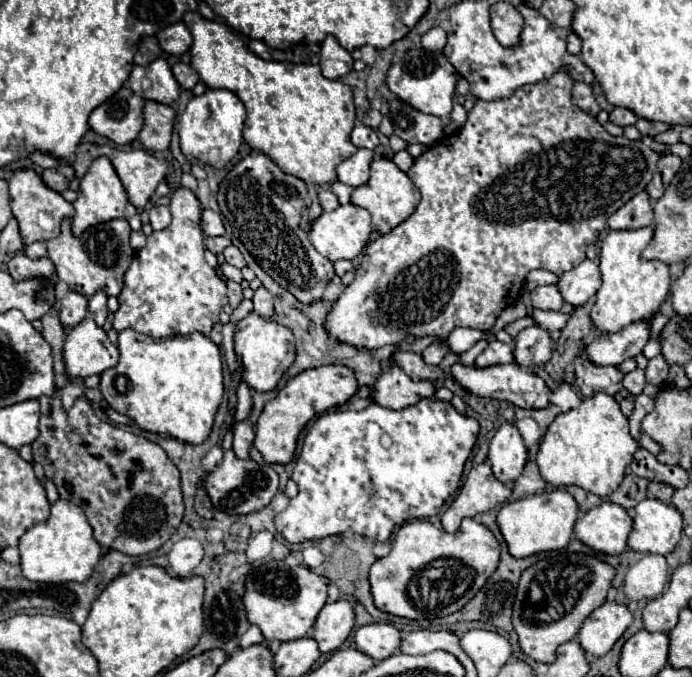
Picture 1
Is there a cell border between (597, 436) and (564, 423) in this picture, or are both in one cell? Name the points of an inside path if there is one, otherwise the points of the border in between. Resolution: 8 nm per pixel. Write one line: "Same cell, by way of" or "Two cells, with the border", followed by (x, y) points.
Same cell, by way of (577, 438)

